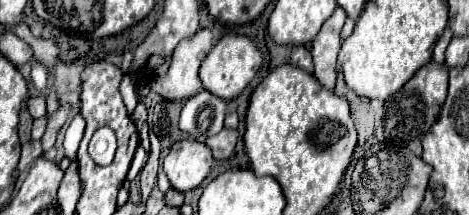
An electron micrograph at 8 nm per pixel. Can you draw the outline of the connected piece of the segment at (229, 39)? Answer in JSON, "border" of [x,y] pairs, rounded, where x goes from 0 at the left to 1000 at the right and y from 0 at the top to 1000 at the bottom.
{"border":[[[482,158],[443,251],[443,270],[435,279],[435,298],[426,307],[426,372],[435,391],[435,409],[478,465],[495,465],[503,456],[525,400],[529,381],[546,353],[550,316],[559,307],[559,251],[550,242],[550,223],[533,195],[529,167],[507,167],[507,158]]]}

